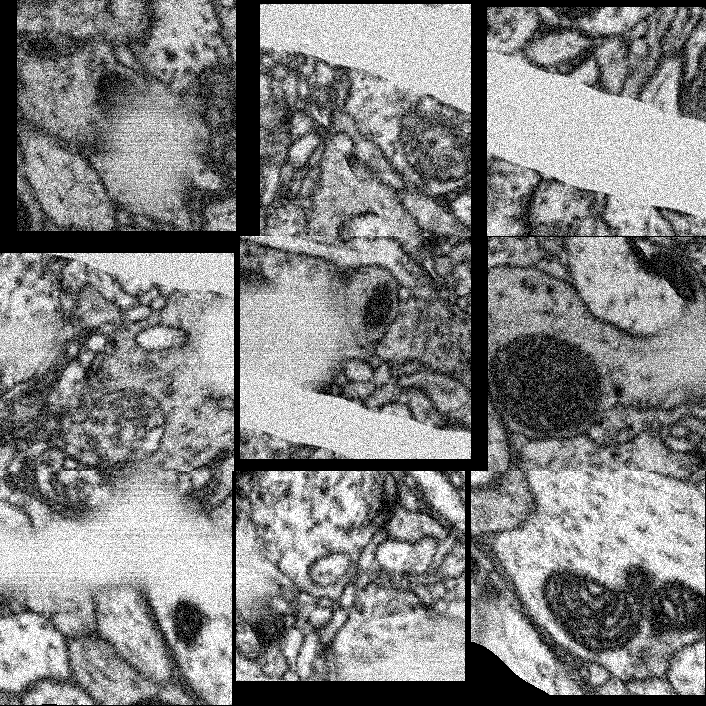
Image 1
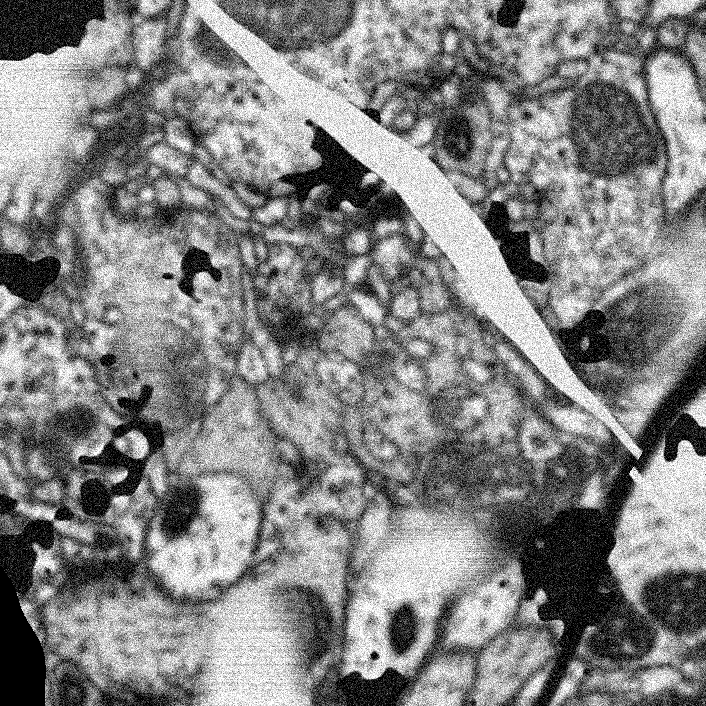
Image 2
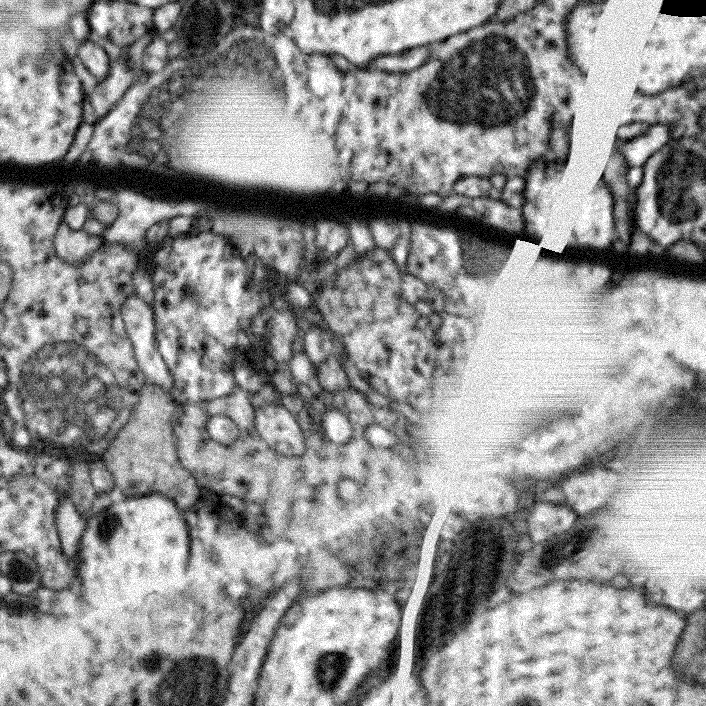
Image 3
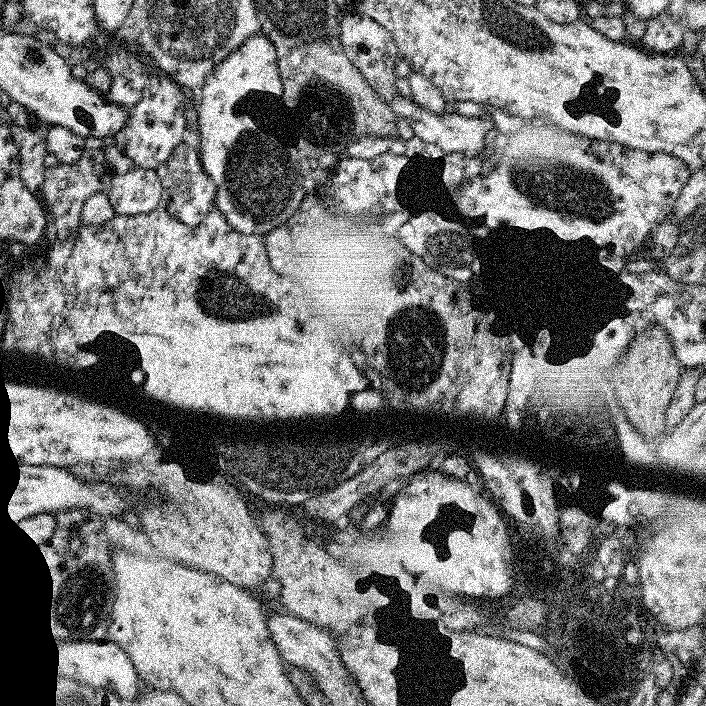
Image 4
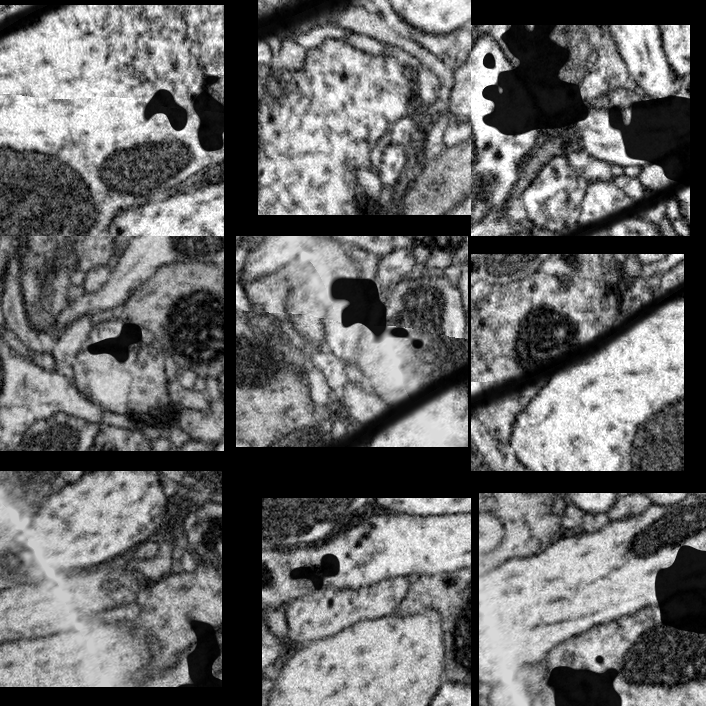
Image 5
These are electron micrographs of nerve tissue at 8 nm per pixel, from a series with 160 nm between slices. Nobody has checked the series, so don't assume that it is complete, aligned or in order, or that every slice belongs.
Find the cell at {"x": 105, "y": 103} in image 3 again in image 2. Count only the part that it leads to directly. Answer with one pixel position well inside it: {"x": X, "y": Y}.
{"x": 149, "y": 35}

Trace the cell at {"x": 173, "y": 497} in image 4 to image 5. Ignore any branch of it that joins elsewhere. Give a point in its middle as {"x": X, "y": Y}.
{"x": 322, "y": 615}

